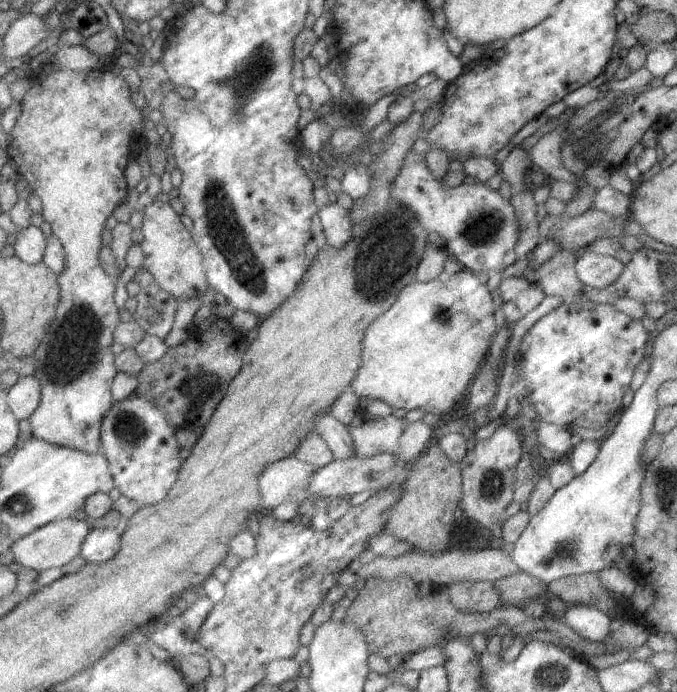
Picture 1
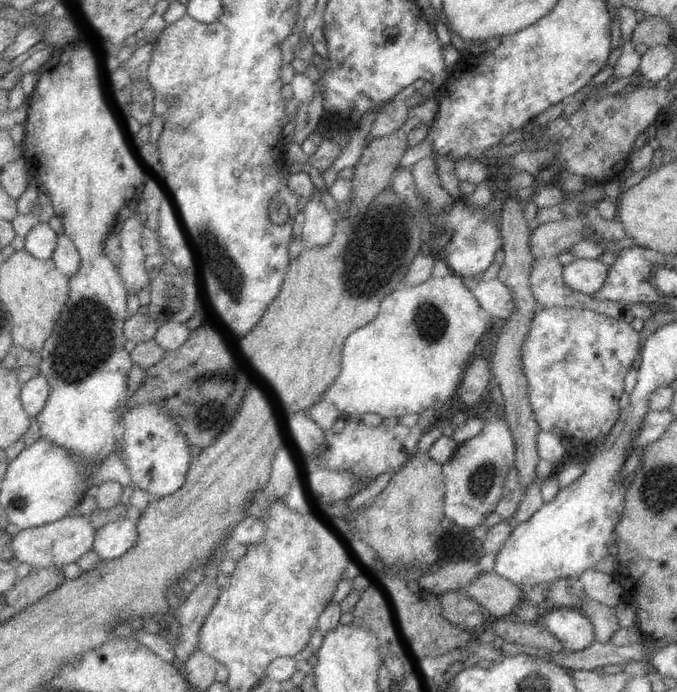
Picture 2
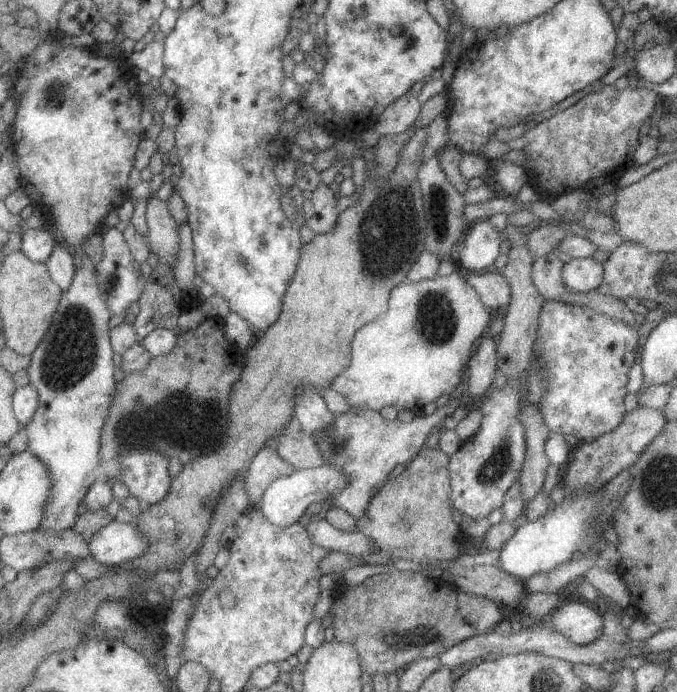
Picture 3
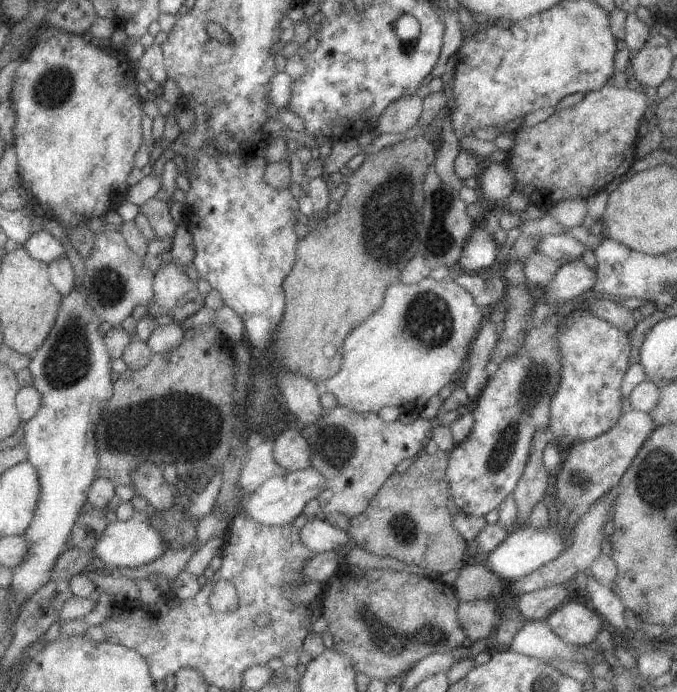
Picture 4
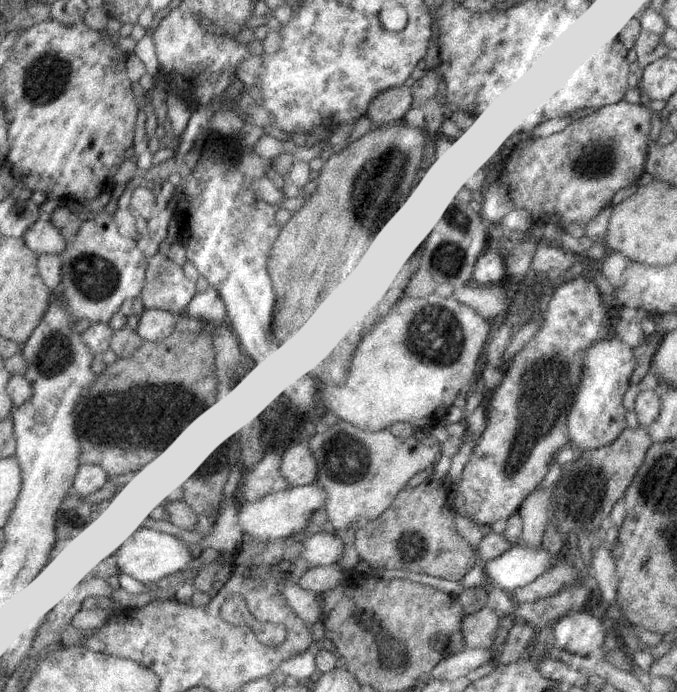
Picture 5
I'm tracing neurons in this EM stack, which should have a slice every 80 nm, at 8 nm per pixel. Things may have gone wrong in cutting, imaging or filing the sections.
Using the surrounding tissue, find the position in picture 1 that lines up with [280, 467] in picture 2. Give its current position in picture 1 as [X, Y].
[261, 477]

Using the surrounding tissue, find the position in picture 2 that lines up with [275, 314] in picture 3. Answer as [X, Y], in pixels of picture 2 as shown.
[255, 325]

